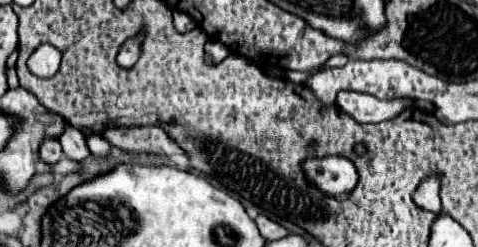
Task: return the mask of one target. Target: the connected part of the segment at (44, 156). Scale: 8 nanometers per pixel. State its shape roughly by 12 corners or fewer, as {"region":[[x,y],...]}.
{"region":[[47,141],[39,151],[45,165],[63,157],[59,141]]}

